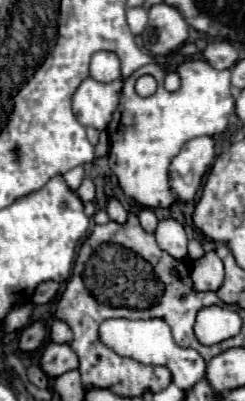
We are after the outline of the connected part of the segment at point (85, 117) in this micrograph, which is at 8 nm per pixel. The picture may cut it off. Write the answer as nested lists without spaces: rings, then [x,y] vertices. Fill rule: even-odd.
[[[92,77],[84,79],[72,97],[72,111],[80,125],[104,131],[118,107],[122,81],[98,83]]]

